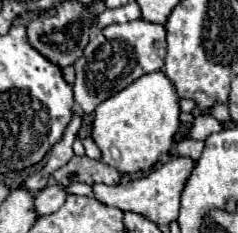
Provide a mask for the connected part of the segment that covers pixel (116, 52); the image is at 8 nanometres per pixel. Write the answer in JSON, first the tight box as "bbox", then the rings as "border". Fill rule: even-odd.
{"bbox":[74,19,166,115],"border":[[[142,19],[128,21],[122,25],[108,25],[90,37],[90,43],[82,51],[82,59],[74,63],[76,81],[74,81],[74,101],[80,103],[86,115],[92,115],[94,109],[106,101],[110,95],[126,89],[134,79],[160,71],[166,57],[166,31],[162,25],[154,25]]]}

